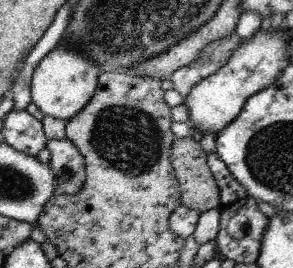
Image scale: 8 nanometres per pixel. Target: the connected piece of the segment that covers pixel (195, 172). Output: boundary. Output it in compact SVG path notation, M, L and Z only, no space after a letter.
M192 136L175 138L169 160L180 190L180 204L199 214L217 208L218 186L208 167L206 153Z

